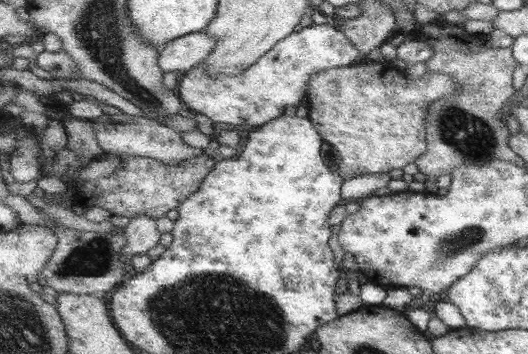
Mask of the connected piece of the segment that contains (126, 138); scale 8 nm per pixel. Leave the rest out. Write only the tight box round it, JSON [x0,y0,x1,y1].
[91,112,209,164]

